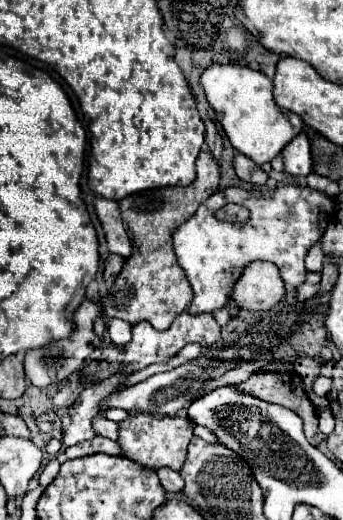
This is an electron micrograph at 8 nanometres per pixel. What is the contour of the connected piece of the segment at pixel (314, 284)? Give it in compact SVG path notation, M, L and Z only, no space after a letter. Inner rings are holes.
M307 273L303 285L297 287L297 301L305 303L307 299L311 299L319 291L319 281L321 281L321 273Z

